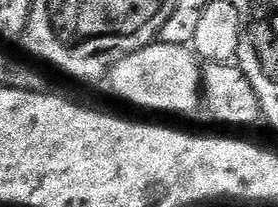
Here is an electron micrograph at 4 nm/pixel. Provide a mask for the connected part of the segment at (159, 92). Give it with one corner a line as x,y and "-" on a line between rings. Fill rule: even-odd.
155,41
114,63
108,72
108,84
122,100
136,107
190,115
202,105
202,72
201,62
191,48

